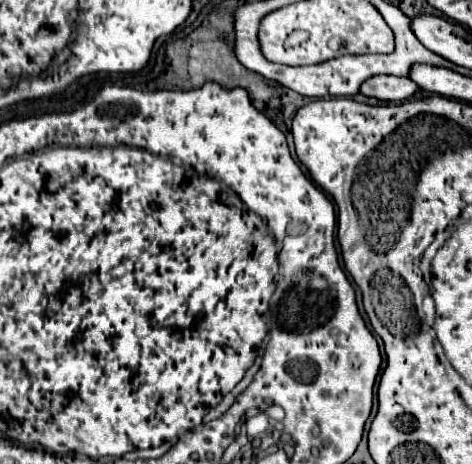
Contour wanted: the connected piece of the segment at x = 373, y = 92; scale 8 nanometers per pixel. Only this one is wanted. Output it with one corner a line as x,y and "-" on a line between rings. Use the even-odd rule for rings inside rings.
376,76
368,78
360,92
364,96
372,96
384,102
402,102
412,98
418,92
418,84
410,82
410,78
398,78
398,76

